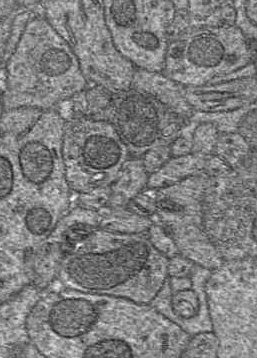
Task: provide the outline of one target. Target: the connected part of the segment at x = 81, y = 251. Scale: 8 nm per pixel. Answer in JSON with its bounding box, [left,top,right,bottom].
[56,228,170,304]

